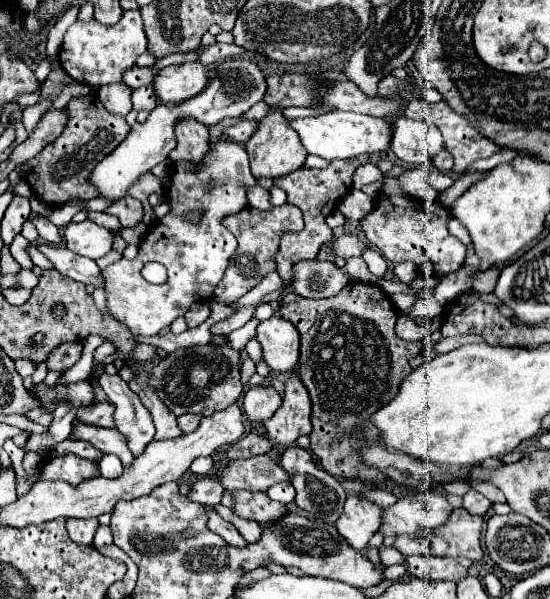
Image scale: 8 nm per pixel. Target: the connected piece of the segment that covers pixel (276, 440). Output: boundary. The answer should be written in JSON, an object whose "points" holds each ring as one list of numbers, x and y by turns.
{"points":[[297,371,287,379,279,411,263,425,267,429,267,439,275,447,291,447,301,435,311,433,311,399,297,379]]}

